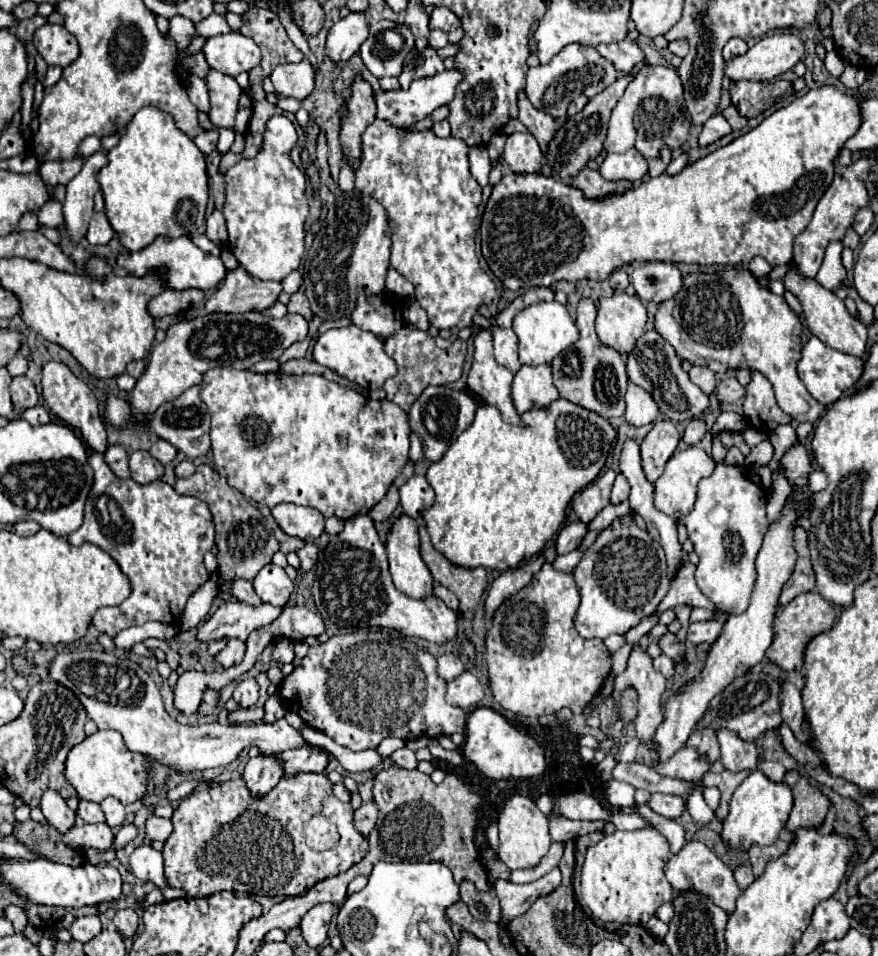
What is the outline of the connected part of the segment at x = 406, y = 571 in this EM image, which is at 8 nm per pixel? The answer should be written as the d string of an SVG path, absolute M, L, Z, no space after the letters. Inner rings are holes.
M400 515L398 519L394 519L394 523L388 531L388 537L386 537L386 553L388 553L392 581L398 591L402 591L404 595L414 597L414 599L424 599L424 597L432 595L432 575L420 557L420 537L418 537L416 519L412 519L408 515Z

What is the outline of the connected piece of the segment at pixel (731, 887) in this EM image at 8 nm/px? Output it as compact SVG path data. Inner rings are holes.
M688 841L686 847L678 855L672 855L668 865L664 867L664 873L666 873L666 879L672 885L674 893L682 893L684 889L700 891L708 899L712 899L714 905L720 905L720 909L724 909L726 915L732 915L732 909L736 909L736 899L740 895L740 887L732 875L732 869L728 865L724 865L704 843Z

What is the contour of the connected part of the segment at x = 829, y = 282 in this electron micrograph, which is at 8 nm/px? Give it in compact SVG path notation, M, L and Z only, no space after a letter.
M832 241L828 245L824 263L816 275L816 281L826 289L836 289L840 285L840 281L846 277L846 269L842 267L842 261L840 261L842 247L844 247L842 241Z

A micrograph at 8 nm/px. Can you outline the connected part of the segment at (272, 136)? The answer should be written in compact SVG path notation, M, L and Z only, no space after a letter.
M274 115L266 123L266 135L264 135L264 147L254 159L240 159L236 165L232 165L226 173L226 201L224 201L224 217L228 227L228 243L230 251L236 257L240 265L252 277L258 277L262 281L282 281L290 271L298 269L300 259L304 255L304 221L308 217L308 199L306 199L306 179L304 173L290 161L288 153L296 143L296 129L290 119L284 115Z

